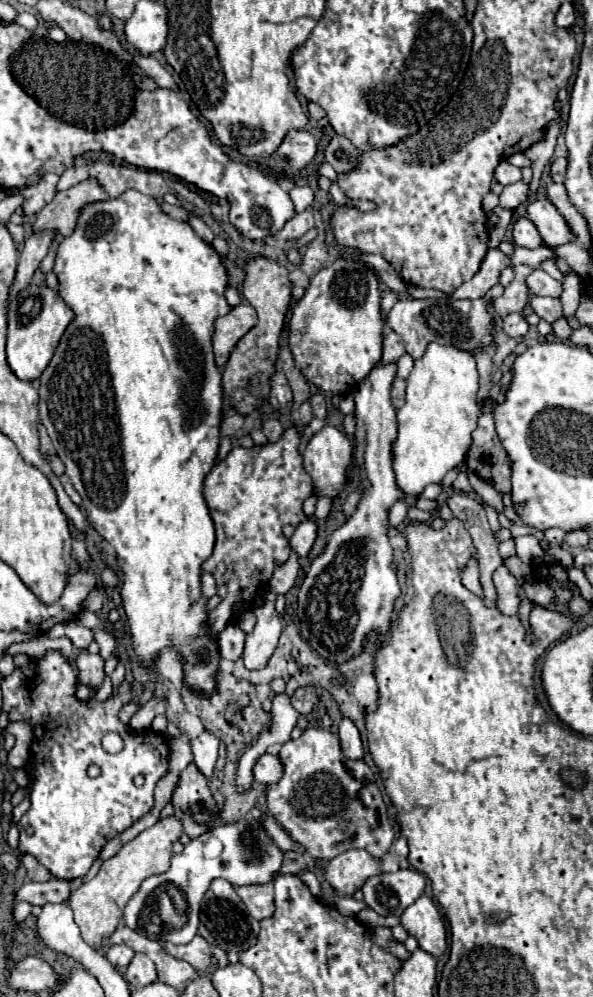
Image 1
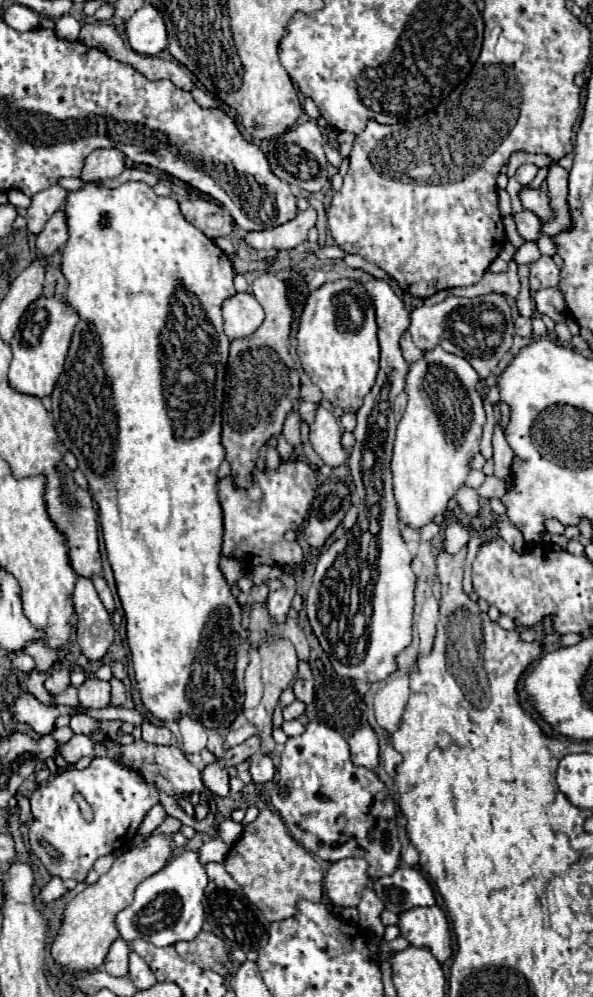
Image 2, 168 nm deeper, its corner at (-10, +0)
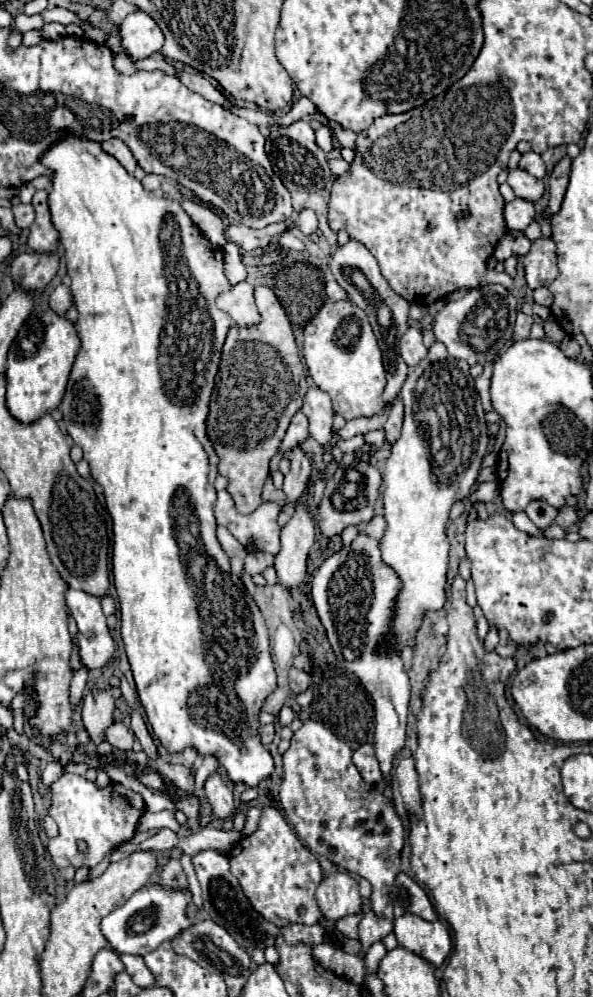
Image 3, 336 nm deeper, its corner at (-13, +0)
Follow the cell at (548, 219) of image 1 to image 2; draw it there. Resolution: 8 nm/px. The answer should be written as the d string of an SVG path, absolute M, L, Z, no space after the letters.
M522 187L522 191L520 191L520 199L522 199L524 209L536 213L536 215L540 217L542 223L548 223L548 221L554 219L554 209L550 207L550 199L548 199L548 195L544 195L542 191Z

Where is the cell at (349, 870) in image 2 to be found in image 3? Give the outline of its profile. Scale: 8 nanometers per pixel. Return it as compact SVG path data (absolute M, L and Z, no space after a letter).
M337 871L327 875L315 891L317 907L327 921L339 921L361 911L361 895L353 875Z

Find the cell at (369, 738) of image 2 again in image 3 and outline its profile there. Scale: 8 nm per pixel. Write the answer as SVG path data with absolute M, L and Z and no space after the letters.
M361 745L355 753L353 753L353 763L355 767L359 769L361 777L367 781L367 783L381 783L383 781L383 775L379 771L379 763L377 763L377 757L375 757L375 749L371 745Z

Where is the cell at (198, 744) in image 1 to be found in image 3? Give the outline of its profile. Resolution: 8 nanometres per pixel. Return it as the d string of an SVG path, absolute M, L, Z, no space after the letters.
M211 773L205 781L205 797L217 819L229 819L233 815L233 795L229 783L219 773Z

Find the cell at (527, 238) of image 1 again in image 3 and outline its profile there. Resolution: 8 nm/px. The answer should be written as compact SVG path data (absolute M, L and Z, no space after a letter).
M513 199L509 203L505 203L505 223L509 229L515 231L523 231L535 217L535 209L533 203L527 199Z

